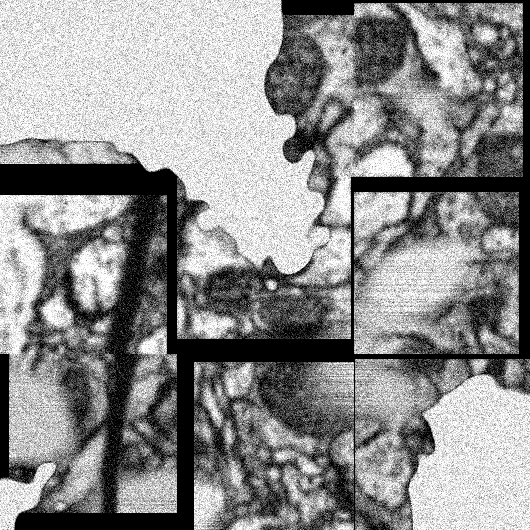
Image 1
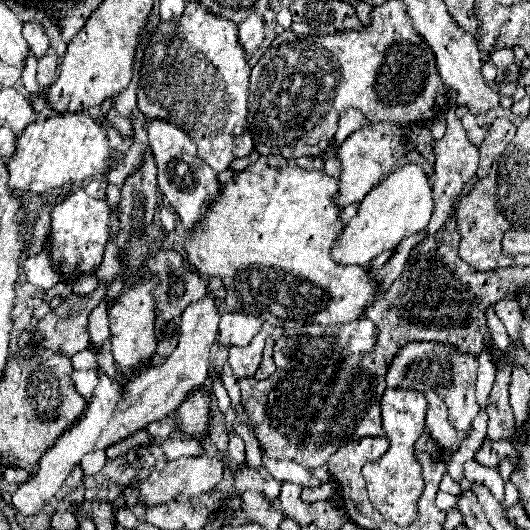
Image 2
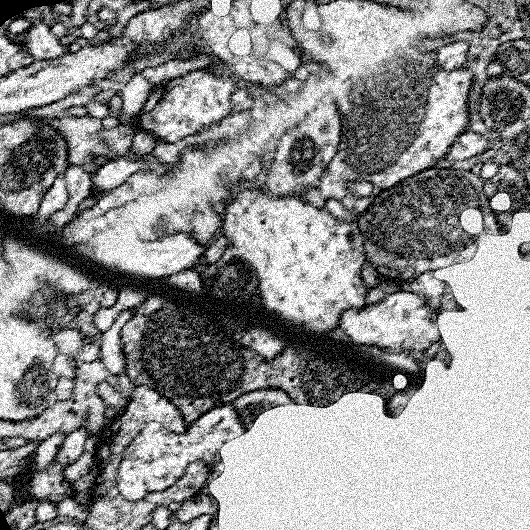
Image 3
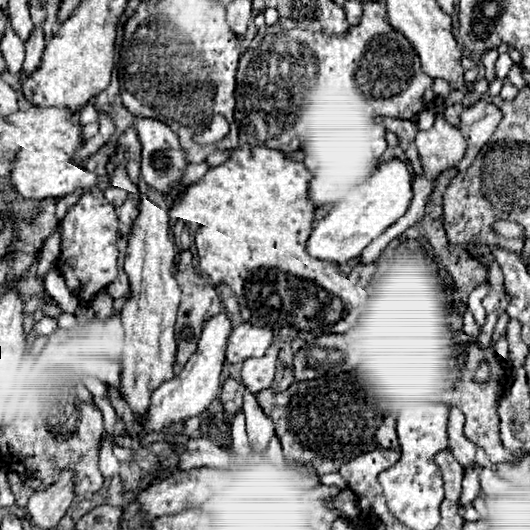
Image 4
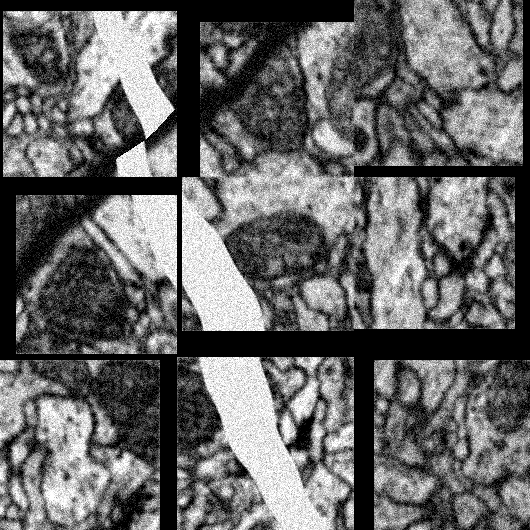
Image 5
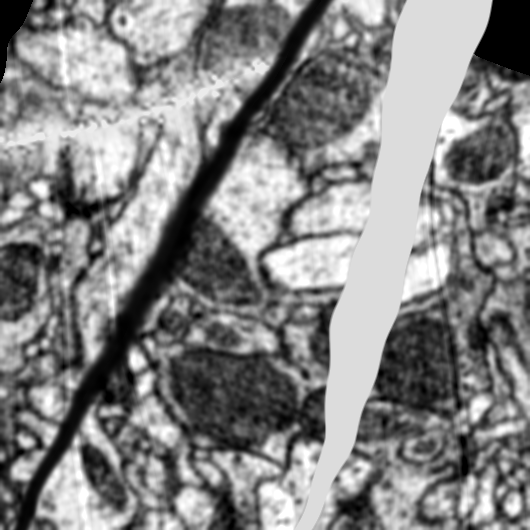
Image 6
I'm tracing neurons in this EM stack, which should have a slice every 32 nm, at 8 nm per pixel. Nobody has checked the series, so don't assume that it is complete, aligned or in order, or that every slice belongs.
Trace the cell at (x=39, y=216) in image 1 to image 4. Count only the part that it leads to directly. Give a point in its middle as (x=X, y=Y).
(x=51, y=165)

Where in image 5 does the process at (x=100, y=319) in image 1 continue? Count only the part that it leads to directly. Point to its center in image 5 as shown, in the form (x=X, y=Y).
(x=442, y=263)

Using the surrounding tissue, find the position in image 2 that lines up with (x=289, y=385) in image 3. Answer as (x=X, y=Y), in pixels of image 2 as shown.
(x=403, y=338)

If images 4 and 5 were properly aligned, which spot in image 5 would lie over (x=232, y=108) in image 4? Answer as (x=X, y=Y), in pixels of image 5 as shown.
(x=310, y=114)

